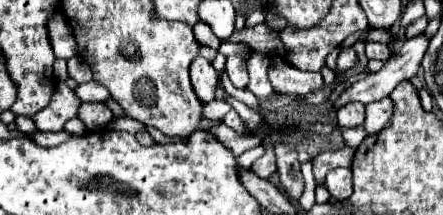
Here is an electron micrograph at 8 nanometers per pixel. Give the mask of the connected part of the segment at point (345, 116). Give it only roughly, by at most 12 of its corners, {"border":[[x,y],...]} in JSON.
{"border":[[347,103],[337,111],[341,127],[365,121],[363,103]]}

